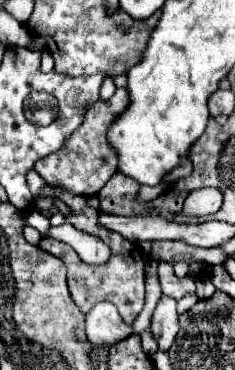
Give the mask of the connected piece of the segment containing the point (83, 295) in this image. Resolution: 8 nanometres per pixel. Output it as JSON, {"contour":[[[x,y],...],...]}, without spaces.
{"contour":[[[100,231],[98,237],[112,249],[112,255],[104,265],[86,265],[70,245],[56,239],[44,237],[38,247],[64,261],[64,265],[68,267],[68,289],[82,313],[88,313],[98,301],[110,301],[116,305],[122,319],[132,325],[144,307],[144,261],[140,255],[140,247],[110,231]]]}

